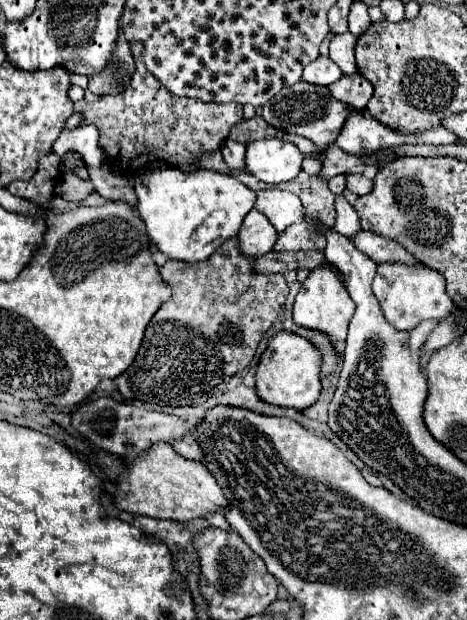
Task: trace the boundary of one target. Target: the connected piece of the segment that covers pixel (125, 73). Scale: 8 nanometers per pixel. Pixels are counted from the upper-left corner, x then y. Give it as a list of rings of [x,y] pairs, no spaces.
[[[120,27],[116,39],[116,51],[112,53],[112,59],[106,63],[102,73],[90,77],[88,89],[96,95],[120,93],[130,85],[132,75],[134,75],[134,59],[130,53],[130,45],[124,39],[124,31]]]

